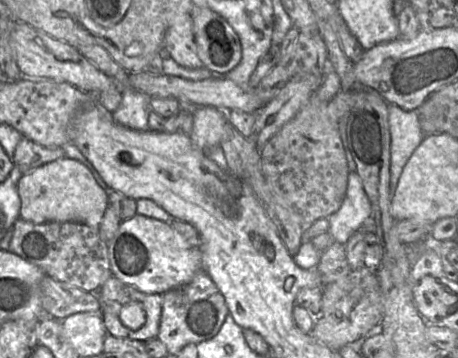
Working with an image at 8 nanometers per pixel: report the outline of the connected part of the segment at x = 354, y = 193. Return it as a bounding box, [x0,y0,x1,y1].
[327,172,371,246]

